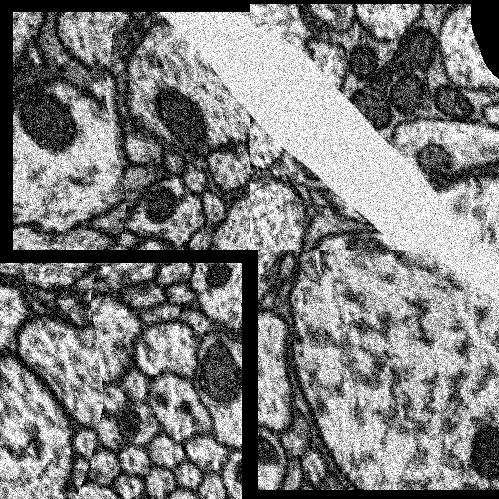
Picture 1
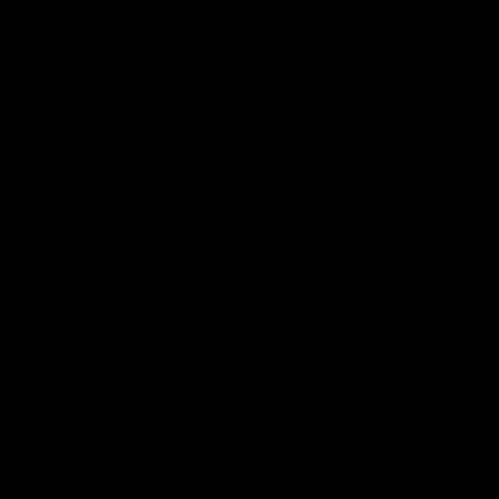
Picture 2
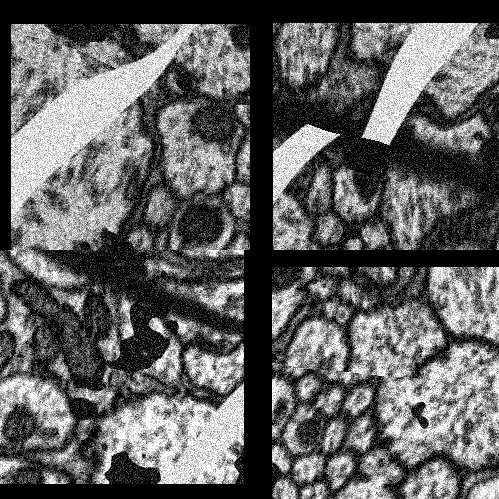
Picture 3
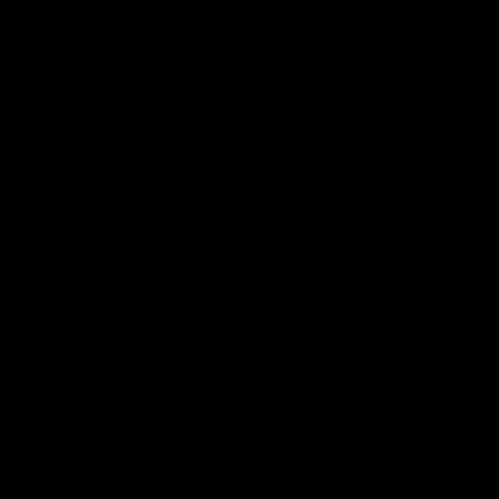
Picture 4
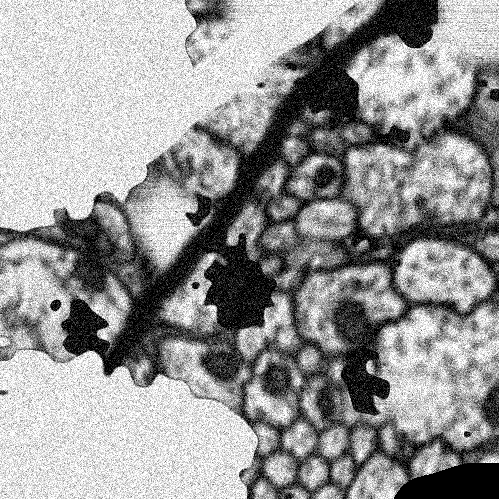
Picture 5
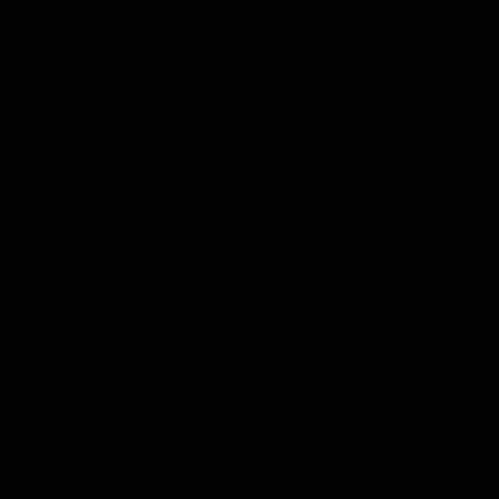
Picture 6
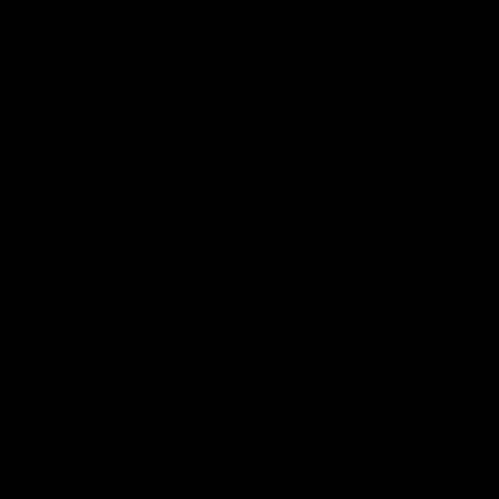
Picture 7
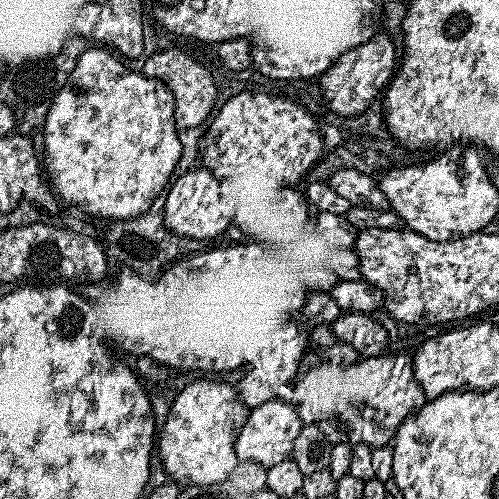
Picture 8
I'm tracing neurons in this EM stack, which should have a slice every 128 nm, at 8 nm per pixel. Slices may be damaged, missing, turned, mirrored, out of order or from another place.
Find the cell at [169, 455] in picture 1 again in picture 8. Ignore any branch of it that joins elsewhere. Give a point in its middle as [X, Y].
[285, 479]

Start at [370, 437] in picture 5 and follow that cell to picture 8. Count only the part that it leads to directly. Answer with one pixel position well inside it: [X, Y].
[349, 491]

